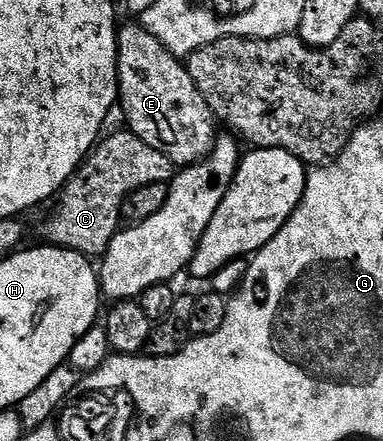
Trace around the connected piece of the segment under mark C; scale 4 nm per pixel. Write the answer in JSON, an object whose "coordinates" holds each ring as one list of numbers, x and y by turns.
{"coordinates":[[129,130,122,131,107,141,104,139,96,143,79,171,63,185,57,196,59,205,55,213,43,224,48,245,68,248,88,258,102,257,115,233,120,231,119,211,127,195,150,184,166,185,172,179,173,165,169,157,161,154,161,150,153,150,153,146,141,142,141,138]]}

